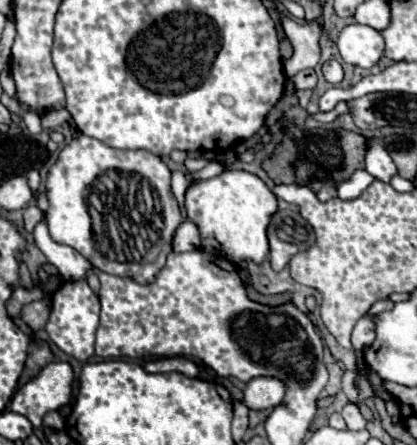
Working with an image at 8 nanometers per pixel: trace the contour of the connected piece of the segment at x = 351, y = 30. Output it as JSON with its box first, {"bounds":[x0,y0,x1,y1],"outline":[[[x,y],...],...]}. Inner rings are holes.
{"bounds":[338,25,384,69],"outline":[[[346,25],[338,35],[338,49],[346,63],[370,69],[384,53],[384,39],[376,29],[368,25]]]}

